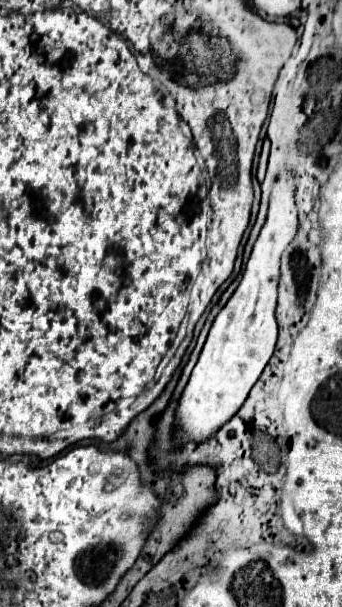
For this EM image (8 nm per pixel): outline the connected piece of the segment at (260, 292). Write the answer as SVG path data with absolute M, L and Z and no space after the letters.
M280 175L270 193L266 223L252 247L240 285L228 303L216 315L208 339L202 347L190 381L180 397L176 413L178 441L204 441L212 437L246 401L250 389L258 381L276 345L276 299L280 279L280 257L298 229L298 207L294 199L294 177Z

